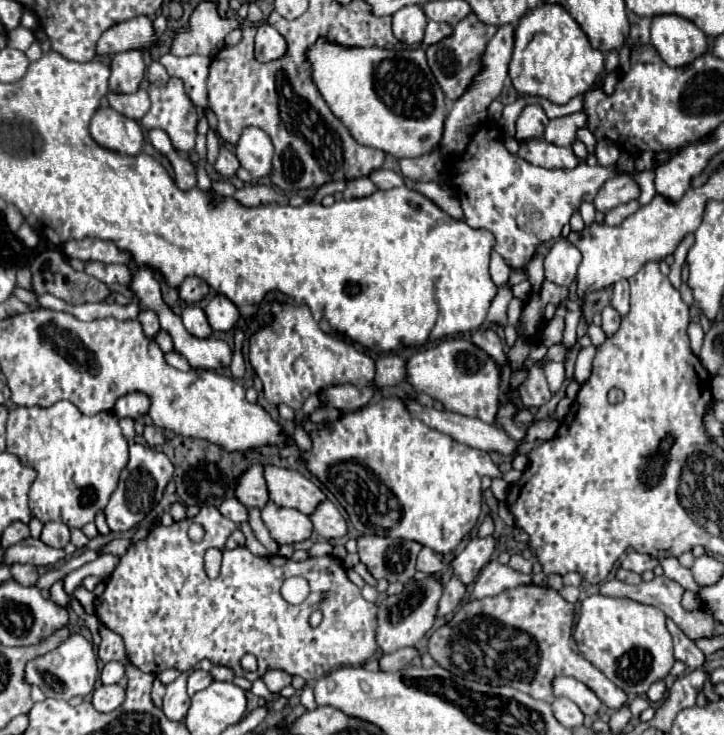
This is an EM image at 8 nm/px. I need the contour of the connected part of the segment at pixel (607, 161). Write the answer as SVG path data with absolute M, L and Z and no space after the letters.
M601 139L595 143L595 157L599 165L613 165L619 159L619 147L611 139Z

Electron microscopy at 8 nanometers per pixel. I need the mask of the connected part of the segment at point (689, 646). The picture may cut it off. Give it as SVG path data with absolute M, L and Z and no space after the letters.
M667 619L667 629L673 635L673 645L675 645L675 659L683 661L689 669L697 669L705 663L705 655L703 651L687 637L683 637L683 631L671 621Z

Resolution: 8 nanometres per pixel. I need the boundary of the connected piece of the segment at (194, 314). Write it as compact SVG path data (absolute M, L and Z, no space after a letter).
M191 305L191 307L185 307L183 313L181 313L181 319L183 319L183 325L185 329L195 335L195 337L211 337L213 329L209 327L207 323L207 317L205 317L205 311L197 305Z

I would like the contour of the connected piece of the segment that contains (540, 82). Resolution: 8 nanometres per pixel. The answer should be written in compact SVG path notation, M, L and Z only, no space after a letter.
M541 3L519 19L509 77L521 95L545 97L555 105L565 105L575 95L587 93L603 69L605 55L591 47L579 23L561 5Z

